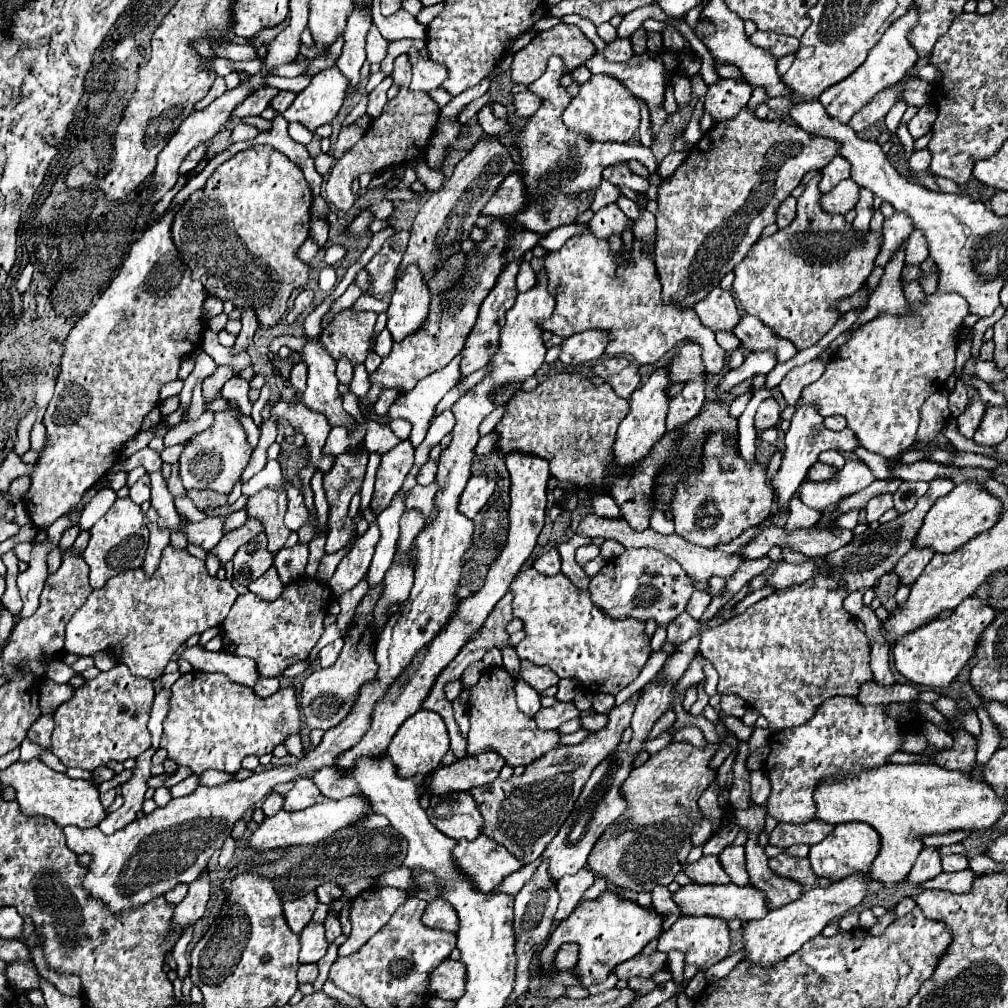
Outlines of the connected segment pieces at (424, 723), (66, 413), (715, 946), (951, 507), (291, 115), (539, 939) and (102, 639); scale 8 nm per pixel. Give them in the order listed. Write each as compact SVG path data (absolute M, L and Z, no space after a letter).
M419 709L399 727L399 731L395 733L395 737L387 747L387 755L395 763L399 777L415 777L415 775L425 775L427 771L439 767L441 757L447 753L447 749L449 749L449 735L441 715L437 715L435 711Z
M183 205L173 207L163 213L159 221L153 221L147 229L143 229L117 277L91 303L91 309L75 321L67 335L55 395L43 417L47 427L47 445L39 455L39 467L31 475L31 489L23 501L37 527L45 527L65 515L89 487L103 479L103 475L119 459L123 445L139 433L143 417L159 405L161 387L177 379L183 357L201 347L201 333L205 329L201 307L207 291L199 281L191 279L191 271L171 239L171 219L175 219L181 207Z
M681 915L665 933L659 937L657 949L661 953L669 951L681 951L685 955L685 965L695 965L699 969L709 969L711 965L719 963L727 957L731 939L729 939L729 927L725 919L719 917L695 917L695 915Z
M961 483L953 491L949 491L945 497L937 499L937 503L929 509L925 515L923 527L917 533L915 545L917 547L931 547L939 553L951 553L975 535L991 529L999 515L1003 513L1003 501L989 491L985 491L979 483Z
M339 67L325 69L311 79L309 87L297 95L283 117L287 121L299 121L309 131L315 131L319 125L331 123L339 113L349 85Z
M541 861L541 865L535 869L535 875L531 883L525 883L525 887L515 895L515 937L517 937L517 977L515 977L515 989L507 1003L513 1003L517 997L521 997L527 991L529 985L529 963L531 957L537 953L537 949L549 939L549 935L555 929L555 911L559 903L559 893L557 893L557 881L547 875L547 863Z
M167 547L163 551L161 565L151 579L145 579L145 573L141 569L133 569L123 575L111 577L101 589L93 589L83 607L77 609L71 621L67 623L65 651L77 653L81 657L95 655L97 651L103 649L113 651L117 661L127 665L133 675L155 681L157 677L163 675L163 669L167 667L167 663L171 661L173 653L179 649L181 643L185 643L195 633L203 633L205 629L219 627L223 623L235 599L237 591L231 587L227 579L221 581L217 577L211 577L205 569L205 563L189 555L187 551L175 551L173 547Z

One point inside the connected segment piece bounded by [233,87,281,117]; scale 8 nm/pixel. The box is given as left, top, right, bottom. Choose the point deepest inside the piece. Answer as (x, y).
(261, 99)

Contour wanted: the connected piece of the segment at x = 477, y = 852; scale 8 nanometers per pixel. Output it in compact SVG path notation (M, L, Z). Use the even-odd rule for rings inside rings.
M479 835L473 841L459 841L453 855L459 867L483 893L491 893L507 875L525 865L519 857L513 857L503 845L487 835Z

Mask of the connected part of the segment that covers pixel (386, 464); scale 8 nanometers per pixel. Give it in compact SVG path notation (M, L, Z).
M409 439L395 445L391 451L383 453L381 465L377 469L377 481L375 481L375 493L371 499L371 511L379 515L387 503L391 503L395 491L403 485L405 475L409 473L409 467L413 465L413 445Z

